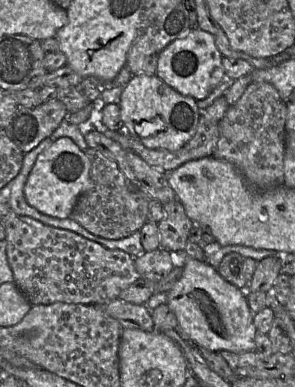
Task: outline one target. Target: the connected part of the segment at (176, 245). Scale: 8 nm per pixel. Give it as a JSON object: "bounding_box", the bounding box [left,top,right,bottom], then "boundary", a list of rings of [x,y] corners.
{"bounding_box":[157,200,193,253],"boundary":[[[178,200],[162,205],[164,216],[157,224],[160,247],[169,252],[184,253],[193,221],[186,215]]]}

